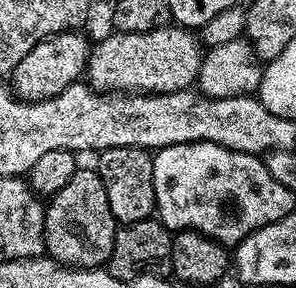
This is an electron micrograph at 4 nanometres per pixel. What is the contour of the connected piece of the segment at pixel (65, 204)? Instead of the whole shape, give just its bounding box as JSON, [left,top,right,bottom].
[43,167,117,269]

